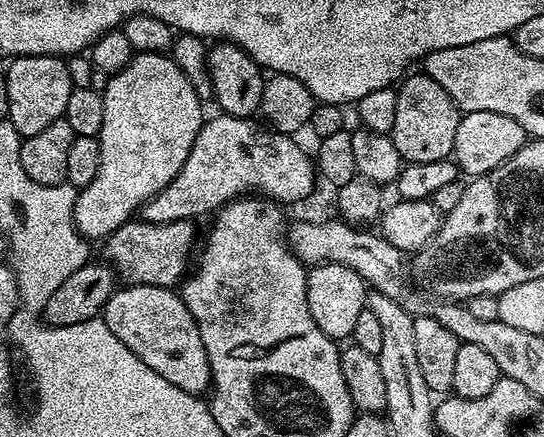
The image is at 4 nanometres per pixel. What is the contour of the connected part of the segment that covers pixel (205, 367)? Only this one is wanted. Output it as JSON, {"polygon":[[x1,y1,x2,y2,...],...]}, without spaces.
{"polygon":[[136,283,120,286,103,307,101,318,121,345,141,357,153,373,161,373,169,385,177,385,177,389,197,396,210,388,211,366,205,353,205,341,201,341,197,321,193,321,193,313,189,313,178,290]]}

